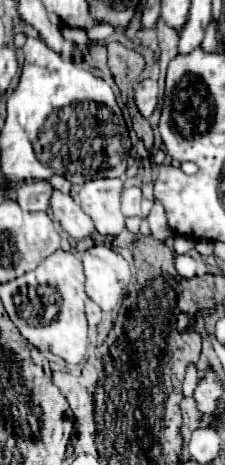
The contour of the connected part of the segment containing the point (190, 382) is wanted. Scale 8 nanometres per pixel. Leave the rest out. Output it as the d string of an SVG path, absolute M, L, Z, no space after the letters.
M190 363L188 365L188 371L186 371L186 379L184 379L184 395L192 395L192 391L196 389L196 383L198 383L198 367L196 363Z

